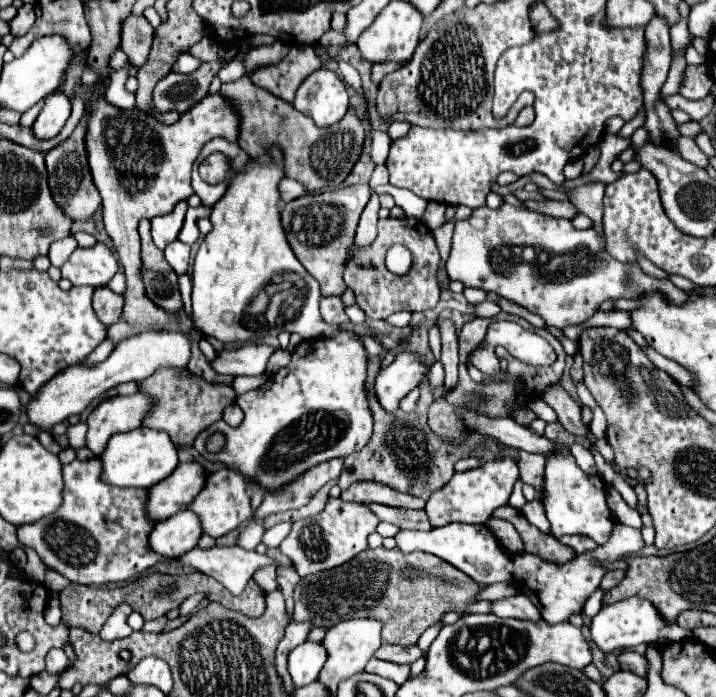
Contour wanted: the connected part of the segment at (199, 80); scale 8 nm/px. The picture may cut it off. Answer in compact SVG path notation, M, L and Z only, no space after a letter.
M212 61L202 63L198 71L190 75L168 73L154 87L154 111L164 113L176 109L180 113L186 113L192 105L208 95L208 87L220 67L222 65L218 61Z

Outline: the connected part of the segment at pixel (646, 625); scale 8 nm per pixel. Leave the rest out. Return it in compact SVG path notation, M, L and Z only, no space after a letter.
M630 597L618 603L604 603L598 615L592 619L590 631L592 631L594 643L604 653L618 653L618 651L636 647L640 643L654 645L658 641L682 641L692 637L692 633L688 629L682 629L678 623L666 623L660 611L648 599L642 599L642 597Z

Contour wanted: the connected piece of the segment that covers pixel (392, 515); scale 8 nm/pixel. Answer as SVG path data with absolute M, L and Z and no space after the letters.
M368 505L370 511L382 517L382 521L394 523L400 529L432 529L424 510L394 509L386 505Z

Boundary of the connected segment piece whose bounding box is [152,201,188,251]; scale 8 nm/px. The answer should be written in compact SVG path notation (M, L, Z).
M180 201L170 215L162 215L162 217L154 217L152 219L152 241L162 251L166 249L166 245L170 241L176 241L178 239L178 231L182 229L186 209L188 209L188 203L186 201Z

